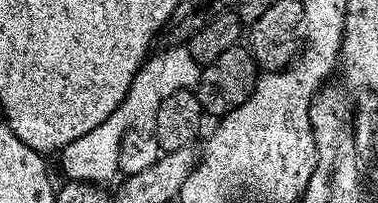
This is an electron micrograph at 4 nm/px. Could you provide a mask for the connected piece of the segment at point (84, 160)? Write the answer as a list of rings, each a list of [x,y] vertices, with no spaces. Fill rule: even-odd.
[[[165,46],[164,51],[149,54],[145,59],[143,67],[134,77],[122,105],[102,121],[102,125],[97,125],[90,129],[90,133],[85,133],[83,137],[78,137],[78,141],[70,141],[58,153],[60,167],[65,171],[67,178],[74,183],[95,183],[97,185],[108,185],[112,178],[120,175],[118,165],[118,153],[122,145],[122,137],[131,131],[142,131],[151,128],[156,121],[158,105],[170,97],[170,93],[178,93],[195,88],[200,82],[201,64],[194,61],[194,57],[188,51],[187,46],[179,47]]]

